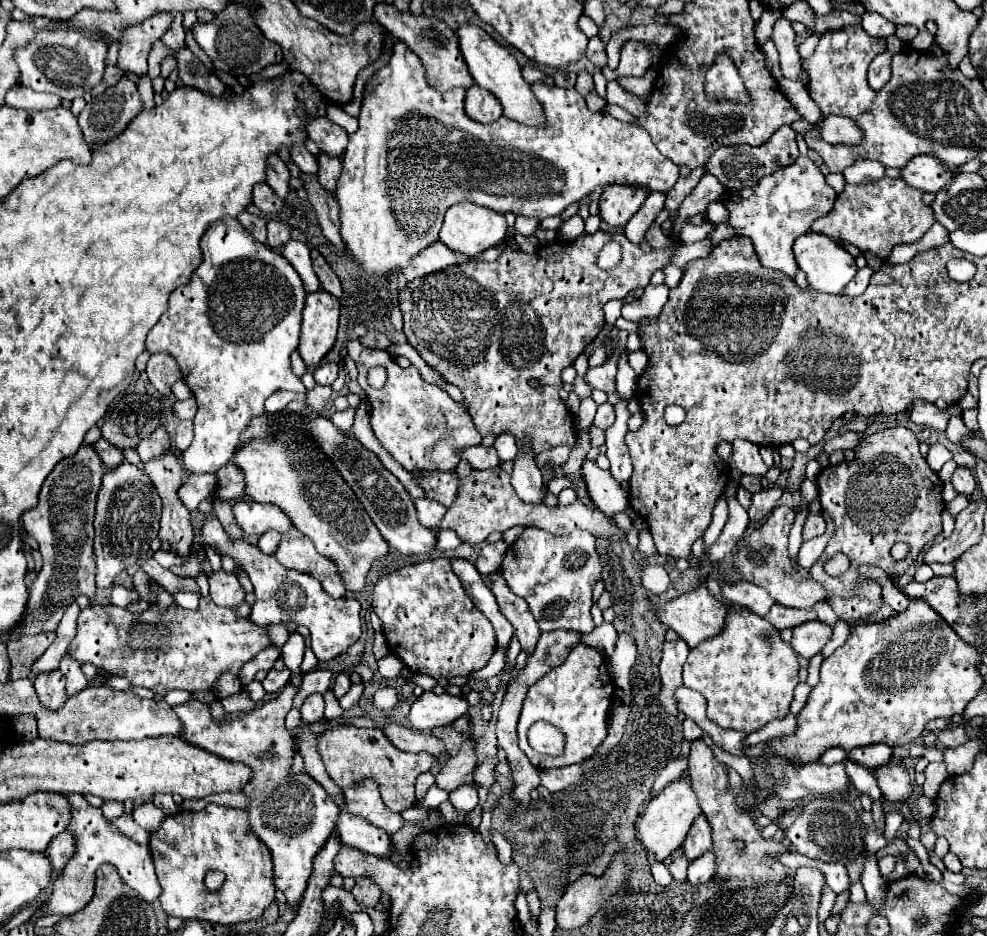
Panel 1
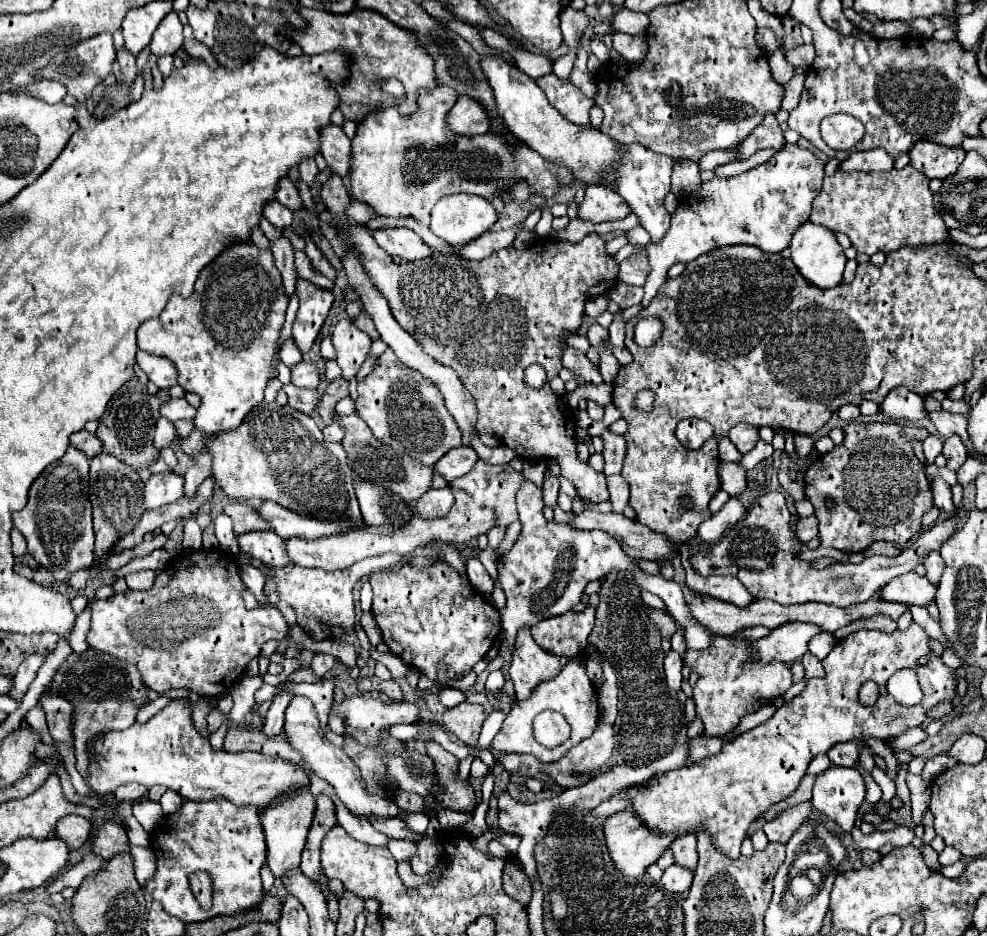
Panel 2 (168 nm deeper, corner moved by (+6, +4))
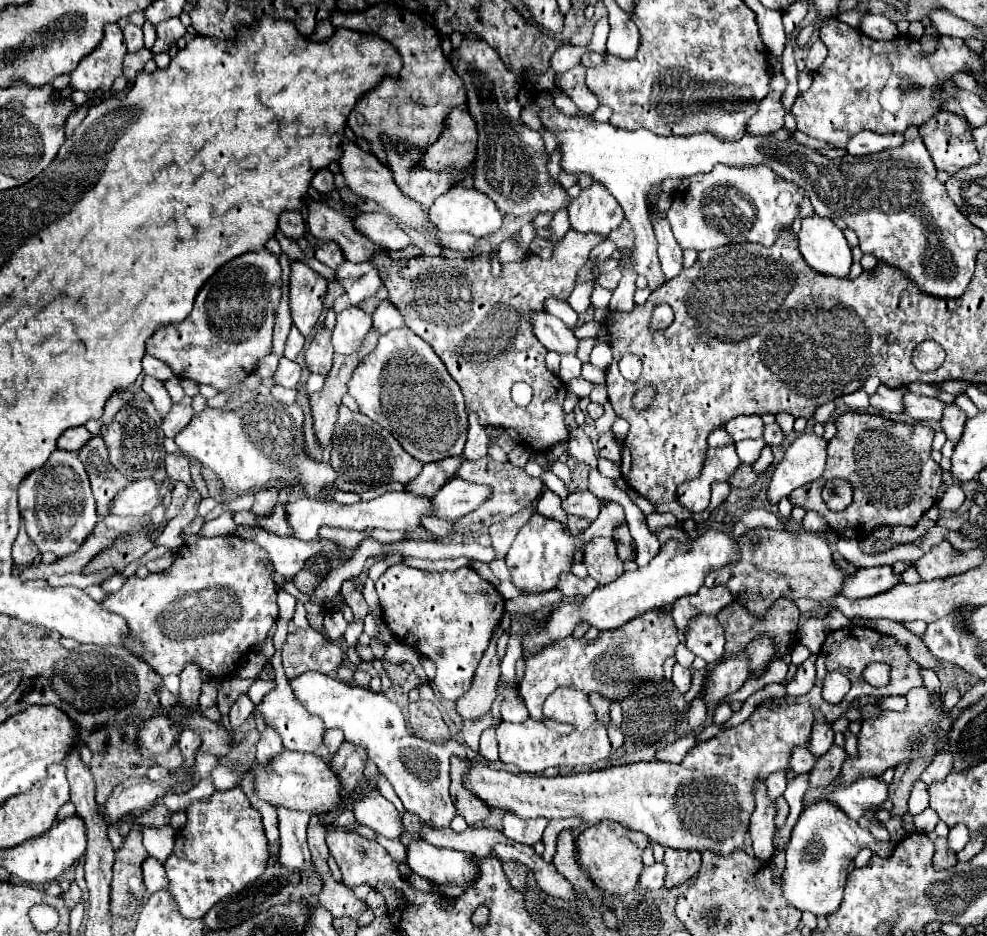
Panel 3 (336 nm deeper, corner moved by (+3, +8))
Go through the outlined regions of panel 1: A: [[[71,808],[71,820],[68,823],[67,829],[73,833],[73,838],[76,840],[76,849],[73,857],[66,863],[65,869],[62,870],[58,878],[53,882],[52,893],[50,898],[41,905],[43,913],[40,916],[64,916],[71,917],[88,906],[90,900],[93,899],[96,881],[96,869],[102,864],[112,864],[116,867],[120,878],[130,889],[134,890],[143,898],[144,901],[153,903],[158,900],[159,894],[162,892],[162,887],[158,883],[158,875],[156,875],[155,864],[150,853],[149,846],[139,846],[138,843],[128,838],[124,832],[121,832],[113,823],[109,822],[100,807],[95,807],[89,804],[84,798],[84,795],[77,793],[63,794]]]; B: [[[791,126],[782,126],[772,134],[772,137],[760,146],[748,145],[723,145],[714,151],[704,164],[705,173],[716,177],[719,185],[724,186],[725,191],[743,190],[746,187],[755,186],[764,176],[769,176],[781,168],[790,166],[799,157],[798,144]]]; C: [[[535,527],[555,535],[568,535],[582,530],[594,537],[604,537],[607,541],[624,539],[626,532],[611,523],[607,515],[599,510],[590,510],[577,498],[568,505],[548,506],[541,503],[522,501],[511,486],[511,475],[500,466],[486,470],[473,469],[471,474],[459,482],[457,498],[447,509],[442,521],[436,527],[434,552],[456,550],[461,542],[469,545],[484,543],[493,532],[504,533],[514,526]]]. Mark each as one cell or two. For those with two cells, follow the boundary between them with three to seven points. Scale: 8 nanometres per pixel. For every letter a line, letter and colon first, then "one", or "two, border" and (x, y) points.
A: one
B: one
C: two, border (437, 531), (445, 528), (451, 529), (461, 541)

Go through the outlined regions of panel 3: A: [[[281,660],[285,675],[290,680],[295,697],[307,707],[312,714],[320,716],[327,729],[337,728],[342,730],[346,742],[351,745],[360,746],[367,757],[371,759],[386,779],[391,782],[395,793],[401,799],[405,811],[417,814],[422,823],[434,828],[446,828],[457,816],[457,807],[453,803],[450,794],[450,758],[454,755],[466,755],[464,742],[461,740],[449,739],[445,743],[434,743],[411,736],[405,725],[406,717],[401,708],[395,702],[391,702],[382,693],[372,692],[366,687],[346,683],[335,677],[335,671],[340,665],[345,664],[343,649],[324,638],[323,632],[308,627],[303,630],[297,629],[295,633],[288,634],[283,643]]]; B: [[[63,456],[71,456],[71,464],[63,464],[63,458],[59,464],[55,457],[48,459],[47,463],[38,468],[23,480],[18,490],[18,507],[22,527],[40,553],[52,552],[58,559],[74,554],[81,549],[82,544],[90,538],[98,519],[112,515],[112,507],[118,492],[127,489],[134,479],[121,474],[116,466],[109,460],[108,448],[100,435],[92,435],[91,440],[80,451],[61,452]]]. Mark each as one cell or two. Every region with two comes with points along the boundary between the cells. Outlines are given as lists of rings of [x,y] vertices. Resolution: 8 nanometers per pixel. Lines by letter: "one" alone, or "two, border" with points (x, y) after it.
A: two, border (334, 674), (308, 670), (290, 680)
B: two, border (78, 451), (78, 457), (88, 477), (90, 490), (95, 501), (95, 513), (98, 518)

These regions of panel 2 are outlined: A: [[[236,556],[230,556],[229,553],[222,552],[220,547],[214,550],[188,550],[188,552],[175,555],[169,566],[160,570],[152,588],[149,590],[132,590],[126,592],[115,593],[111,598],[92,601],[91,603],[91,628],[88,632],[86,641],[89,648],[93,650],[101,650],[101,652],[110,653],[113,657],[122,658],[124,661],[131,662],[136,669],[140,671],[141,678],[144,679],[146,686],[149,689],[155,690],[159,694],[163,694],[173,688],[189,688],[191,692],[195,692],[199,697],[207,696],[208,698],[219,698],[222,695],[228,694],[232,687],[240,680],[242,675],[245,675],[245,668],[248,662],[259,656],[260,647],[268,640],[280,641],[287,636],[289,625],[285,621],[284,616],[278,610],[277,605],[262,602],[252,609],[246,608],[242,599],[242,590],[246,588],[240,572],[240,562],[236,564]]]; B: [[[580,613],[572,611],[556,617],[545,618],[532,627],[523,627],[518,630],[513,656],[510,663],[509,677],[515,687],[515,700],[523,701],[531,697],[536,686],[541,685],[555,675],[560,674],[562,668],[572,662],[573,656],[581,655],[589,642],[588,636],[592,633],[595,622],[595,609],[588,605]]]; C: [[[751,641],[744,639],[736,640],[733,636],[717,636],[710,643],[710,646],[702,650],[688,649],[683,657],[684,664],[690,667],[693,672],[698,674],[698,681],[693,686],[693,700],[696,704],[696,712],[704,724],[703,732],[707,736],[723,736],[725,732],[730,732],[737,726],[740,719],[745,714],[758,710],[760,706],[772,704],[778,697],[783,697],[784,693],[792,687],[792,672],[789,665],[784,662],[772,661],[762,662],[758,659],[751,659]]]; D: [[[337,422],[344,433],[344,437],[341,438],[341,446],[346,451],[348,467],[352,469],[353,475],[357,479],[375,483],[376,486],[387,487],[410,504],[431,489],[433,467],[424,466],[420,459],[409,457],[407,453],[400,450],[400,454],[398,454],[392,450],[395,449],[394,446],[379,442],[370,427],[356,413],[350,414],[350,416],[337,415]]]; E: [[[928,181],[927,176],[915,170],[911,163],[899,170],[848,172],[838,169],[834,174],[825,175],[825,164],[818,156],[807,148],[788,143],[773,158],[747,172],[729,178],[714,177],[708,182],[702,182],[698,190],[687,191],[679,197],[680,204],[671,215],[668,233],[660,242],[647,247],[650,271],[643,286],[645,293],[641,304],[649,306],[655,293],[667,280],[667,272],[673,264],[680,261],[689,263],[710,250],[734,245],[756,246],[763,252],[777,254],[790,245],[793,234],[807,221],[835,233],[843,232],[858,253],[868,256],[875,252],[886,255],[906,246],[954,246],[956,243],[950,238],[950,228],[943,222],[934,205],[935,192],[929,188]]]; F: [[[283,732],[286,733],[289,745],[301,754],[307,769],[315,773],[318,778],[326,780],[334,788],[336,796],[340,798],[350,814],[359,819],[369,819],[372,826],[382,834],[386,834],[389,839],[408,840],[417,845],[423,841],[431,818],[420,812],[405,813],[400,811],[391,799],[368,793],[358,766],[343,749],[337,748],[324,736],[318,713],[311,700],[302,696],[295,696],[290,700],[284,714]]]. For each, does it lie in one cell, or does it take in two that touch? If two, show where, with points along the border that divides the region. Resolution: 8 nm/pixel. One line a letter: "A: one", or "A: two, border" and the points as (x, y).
A: one
B: two, border (530, 627), (531, 636), (543, 649), (559, 656), (572, 657)
C: one
D: one
E: two, border (825, 175), (821, 180), (818, 193), (811, 202), (809, 220)
F: two, border (369, 819), (380, 816), (399, 816), (410, 829), (424, 835)

